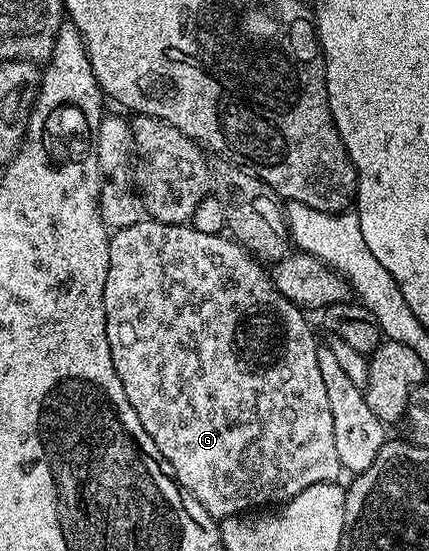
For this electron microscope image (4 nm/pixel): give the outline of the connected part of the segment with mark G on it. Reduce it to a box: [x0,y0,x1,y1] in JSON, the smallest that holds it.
[103,217,343,521]

